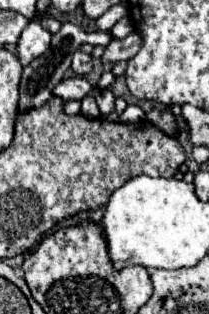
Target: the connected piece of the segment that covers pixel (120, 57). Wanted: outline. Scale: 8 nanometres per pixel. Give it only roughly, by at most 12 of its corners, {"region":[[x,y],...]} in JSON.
{"region":[[139,31],[113,39],[103,53],[103,63],[135,57],[143,37]]}

